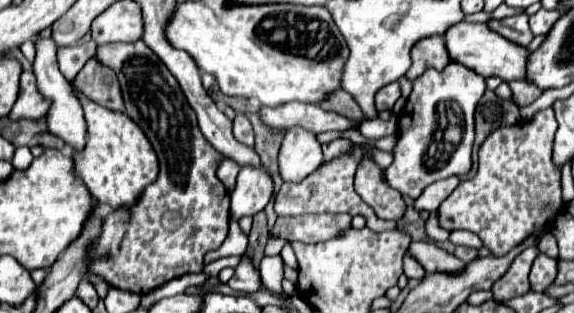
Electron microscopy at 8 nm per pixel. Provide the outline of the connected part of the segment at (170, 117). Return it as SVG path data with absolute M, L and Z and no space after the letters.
M113 43L113 45L101 45L97 47L97 57L103 65L111 67L121 83L123 99L125 99L125 113L143 129L147 139L151 141L157 157L159 157L159 179L147 187L143 197L131 207L131 219L125 229L125 237L119 245L119 251L113 255L107 255L105 259L99 259L91 265L91 271L103 279L111 287L133 291L137 295L145 295L153 291L155 287L161 287L163 283L181 277L185 273L201 273L203 269L203 257L209 251L215 251L223 245L223 241L229 235L229 191L225 189L223 181L217 177L217 167L223 159L201 135L197 127L195 113L191 111L177 79L171 75L171 71L161 63L161 59L143 43Z

